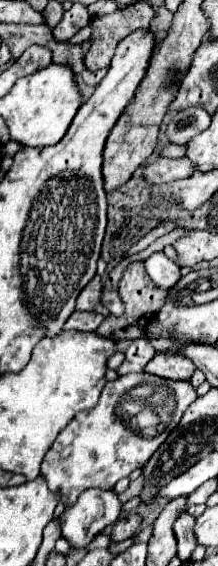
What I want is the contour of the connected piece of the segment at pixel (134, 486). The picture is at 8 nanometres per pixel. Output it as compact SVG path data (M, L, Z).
M141 473L141 477L139 477L139 479L135 479L135 481L131 481L131 485L127 487L127 491L119 495L119 499L125 503L125 501L129 501L129 499L133 499L133 497L141 495L141 491L143 491L143 481L145 481L145 475Z

